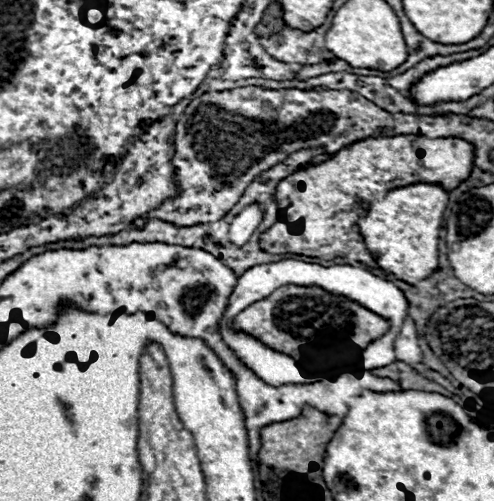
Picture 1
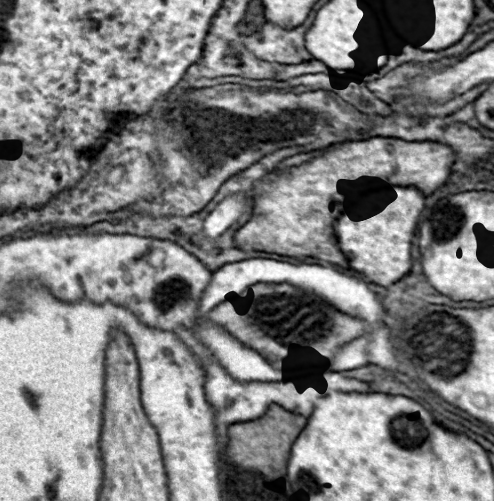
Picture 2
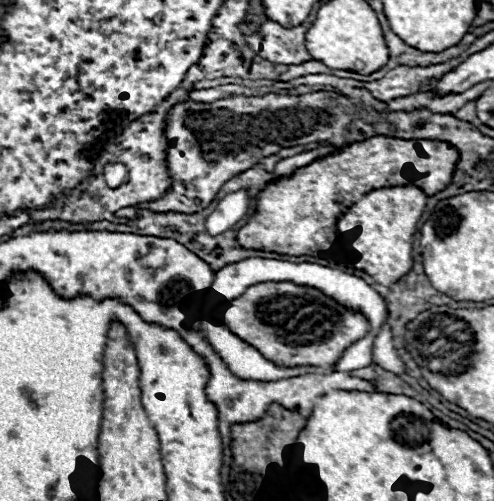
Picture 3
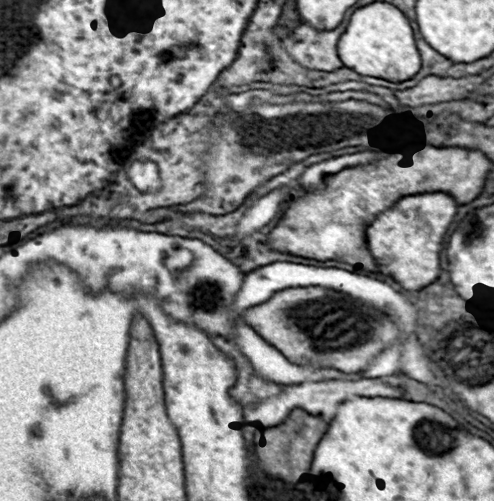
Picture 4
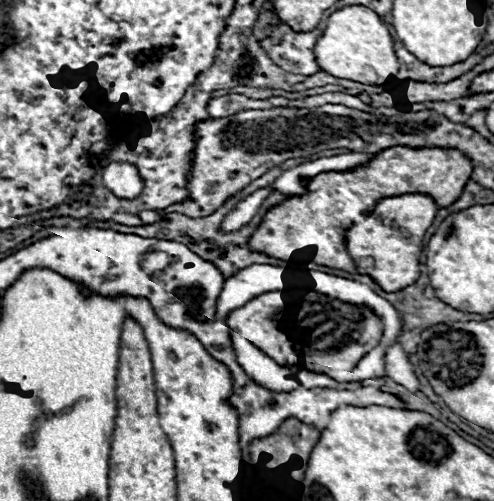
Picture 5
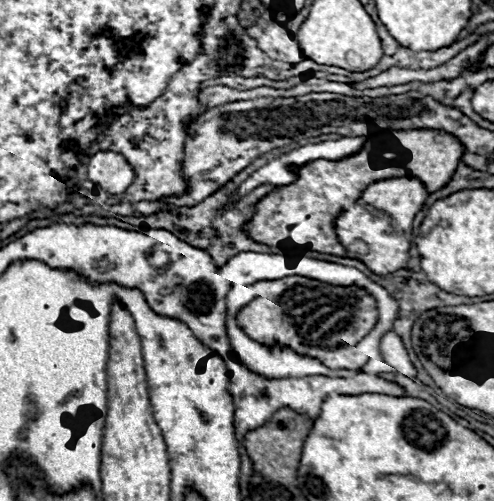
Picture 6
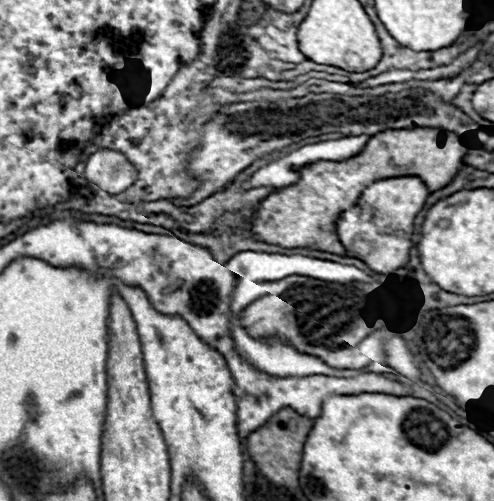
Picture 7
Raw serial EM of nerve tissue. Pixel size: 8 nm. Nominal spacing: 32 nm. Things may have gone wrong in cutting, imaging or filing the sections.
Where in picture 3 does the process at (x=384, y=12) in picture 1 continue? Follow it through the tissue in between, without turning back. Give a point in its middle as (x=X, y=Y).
(x=346, y=30)

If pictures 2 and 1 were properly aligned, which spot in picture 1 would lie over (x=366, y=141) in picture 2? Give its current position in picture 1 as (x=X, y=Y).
(x=390, y=138)

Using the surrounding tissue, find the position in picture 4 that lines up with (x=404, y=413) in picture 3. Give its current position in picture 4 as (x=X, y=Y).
(x=426, y=422)

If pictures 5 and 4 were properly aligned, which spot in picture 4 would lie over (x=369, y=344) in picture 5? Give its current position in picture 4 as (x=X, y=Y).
(x=391, y=342)

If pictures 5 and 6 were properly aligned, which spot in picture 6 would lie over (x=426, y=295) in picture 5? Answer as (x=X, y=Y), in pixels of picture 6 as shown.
(x=415, y=279)

